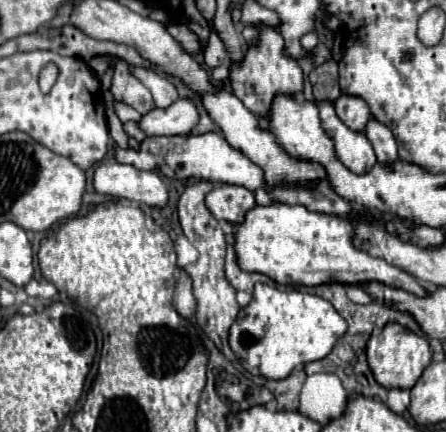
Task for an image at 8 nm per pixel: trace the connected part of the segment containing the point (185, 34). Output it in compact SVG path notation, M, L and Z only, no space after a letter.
M171 25L169 33L183 45L183 49L187 53L197 53L199 51L199 47L197 47L197 35L189 27L185 27L185 25Z

